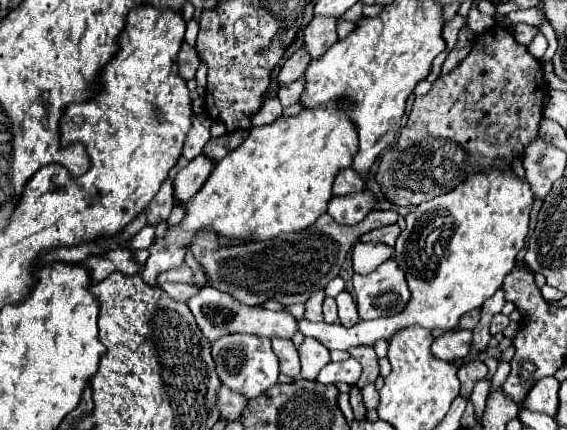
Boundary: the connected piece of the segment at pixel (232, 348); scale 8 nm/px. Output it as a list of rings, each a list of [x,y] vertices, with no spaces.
[[[226,335],[212,343],[212,359],[216,363],[218,377],[222,385],[244,395],[248,401],[256,399],[264,391],[276,385],[278,379],[278,359],[270,347],[270,339],[260,339],[256,335]]]

